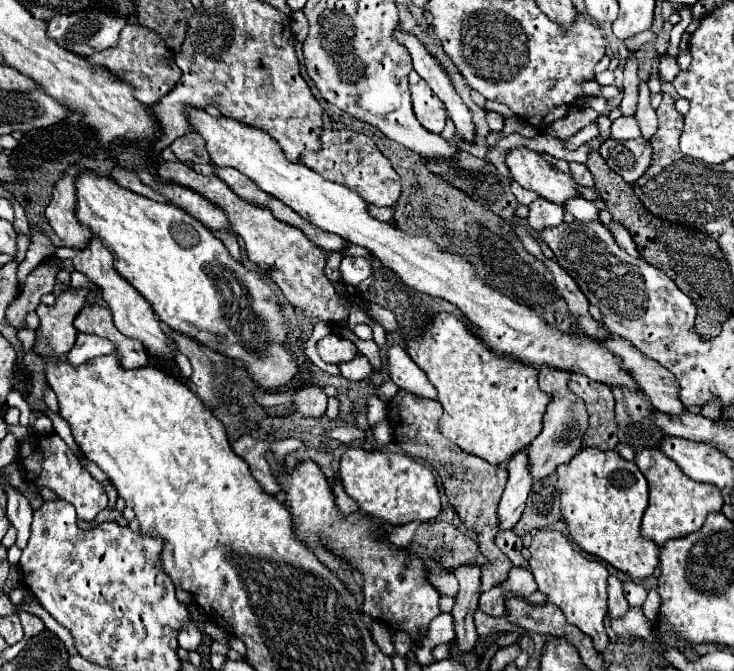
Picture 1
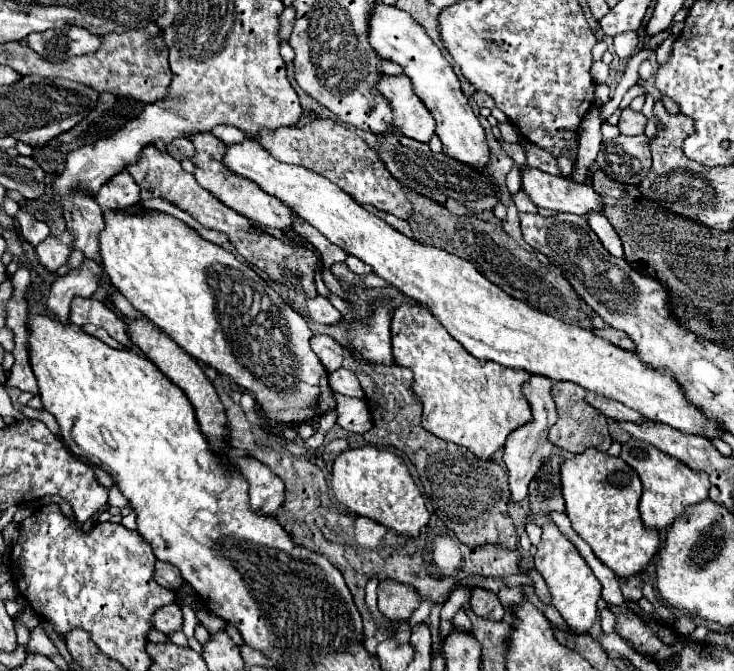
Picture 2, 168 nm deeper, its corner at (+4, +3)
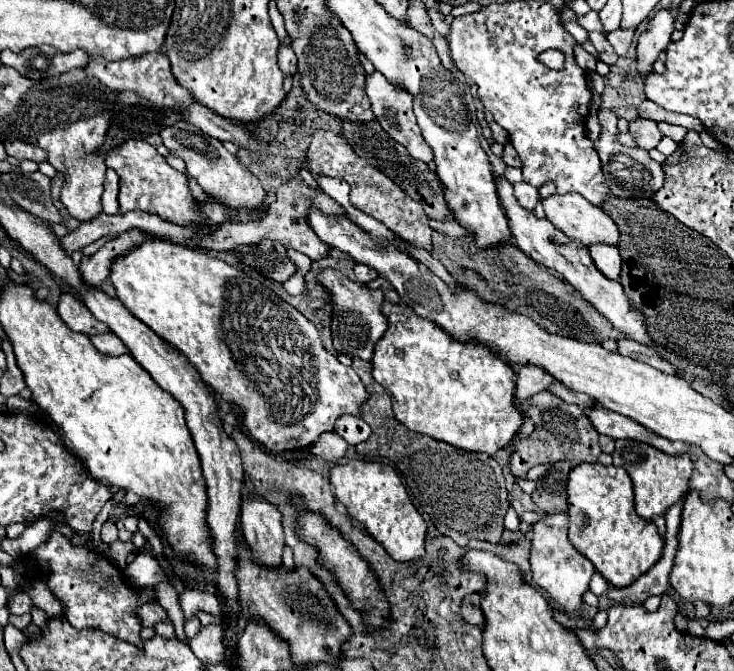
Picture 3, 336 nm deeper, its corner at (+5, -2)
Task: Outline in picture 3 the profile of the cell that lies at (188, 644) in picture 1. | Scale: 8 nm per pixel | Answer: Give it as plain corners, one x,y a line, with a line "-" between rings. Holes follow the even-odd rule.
145,603
139,611
135,611
135,615
139,615
143,627
155,627
159,621
167,619
167,611
159,603

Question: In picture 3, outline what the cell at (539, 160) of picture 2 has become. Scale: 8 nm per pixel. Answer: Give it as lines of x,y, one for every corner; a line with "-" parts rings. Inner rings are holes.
509,143
503,145
502,159
508,166
521,167
521,160
519,159
517,152
513,145
509,145

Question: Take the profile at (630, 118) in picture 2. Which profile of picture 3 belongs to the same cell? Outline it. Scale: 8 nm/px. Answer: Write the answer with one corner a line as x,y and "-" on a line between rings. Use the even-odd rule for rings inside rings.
635,119
629,123
629,133
635,139
635,143
641,149
653,149
659,145
659,141
663,139
663,133
659,133
657,123
653,121
645,121
645,119

